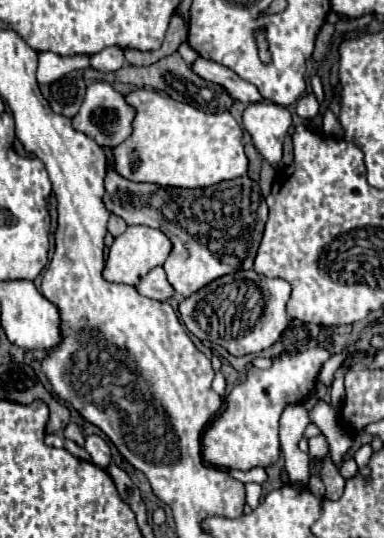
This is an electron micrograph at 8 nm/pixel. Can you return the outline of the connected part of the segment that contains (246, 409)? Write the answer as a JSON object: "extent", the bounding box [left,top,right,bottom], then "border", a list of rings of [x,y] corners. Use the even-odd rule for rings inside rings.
{"extent":[203,347,329,469],"border":[[[309,347],[301,353],[293,353],[293,355],[283,355],[281,359],[277,359],[269,369],[257,369],[251,367],[247,373],[247,381],[239,383],[229,395],[227,395],[227,407],[219,413],[219,417],[207,427],[205,435],[203,435],[203,457],[207,463],[221,467],[221,469],[251,469],[255,465],[267,467],[271,463],[275,463],[279,459],[279,415],[285,409],[285,405],[289,403],[303,403],[307,399],[307,395],[311,393],[315,381],[317,381],[317,373],[321,369],[321,365],[329,359],[329,351],[323,347]]]}

